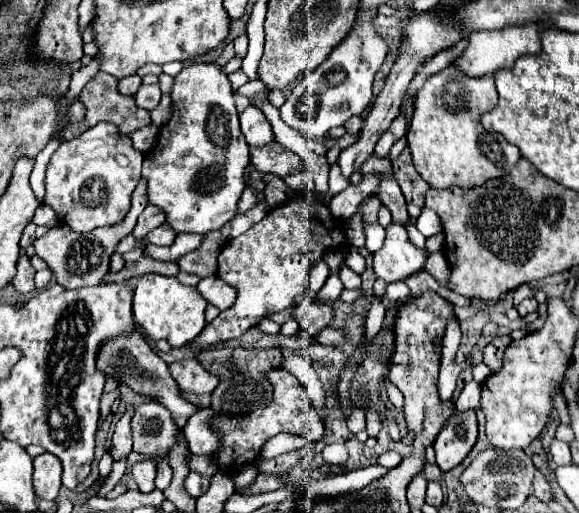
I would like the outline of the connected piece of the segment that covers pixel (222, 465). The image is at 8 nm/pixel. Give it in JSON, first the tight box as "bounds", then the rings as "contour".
{"bounds":[210,368,324,476],"contour":[[[274,368],[270,370],[270,374],[266,374],[268,382],[274,388],[274,400],[272,404],[268,404],[266,408],[254,408],[250,410],[250,414],[238,414],[238,418],[230,418],[230,414],[218,414],[216,418],[212,418],[210,426],[212,430],[218,432],[220,438],[220,446],[216,450],[216,454],[212,456],[218,470],[226,476],[234,476],[238,474],[244,466],[252,464],[258,456],[262,446],[276,434],[280,432],[290,432],[290,434],[298,434],[302,436],[306,442],[316,442],[324,436],[324,424],[318,418],[306,390],[302,386],[294,386],[292,382],[300,382],[294,374],[290,374],[284,368]]]}

